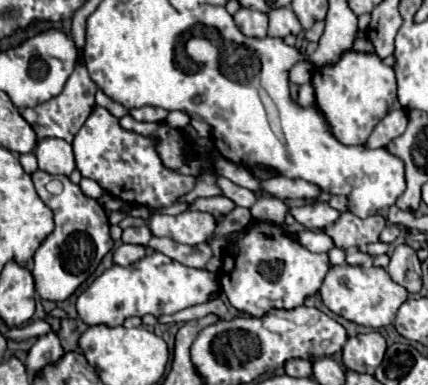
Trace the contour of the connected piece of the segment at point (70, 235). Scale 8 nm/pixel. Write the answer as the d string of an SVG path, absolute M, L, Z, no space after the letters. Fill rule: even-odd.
M36 170L32 174L34 186L38 196L44 200L44 204L54 212L54 230L52 234L40 244L32 258L32 276L36 282L36 292L40 298L46 300L66 300L70 294L76 292L76 288L88 280L88 276L94 274L96 266L108 254L114 246L110 238L110 224L104 208L100 206L98 200L86 196L78 184L74 184L68 176L56 176L62 184L64 190L62 194L54 196L46 190L46 184L54 180L52 174L46 174L44 170Z

